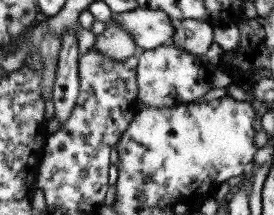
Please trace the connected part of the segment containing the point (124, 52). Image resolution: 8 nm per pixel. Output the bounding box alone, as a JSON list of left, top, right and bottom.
[93,20,137,61]

